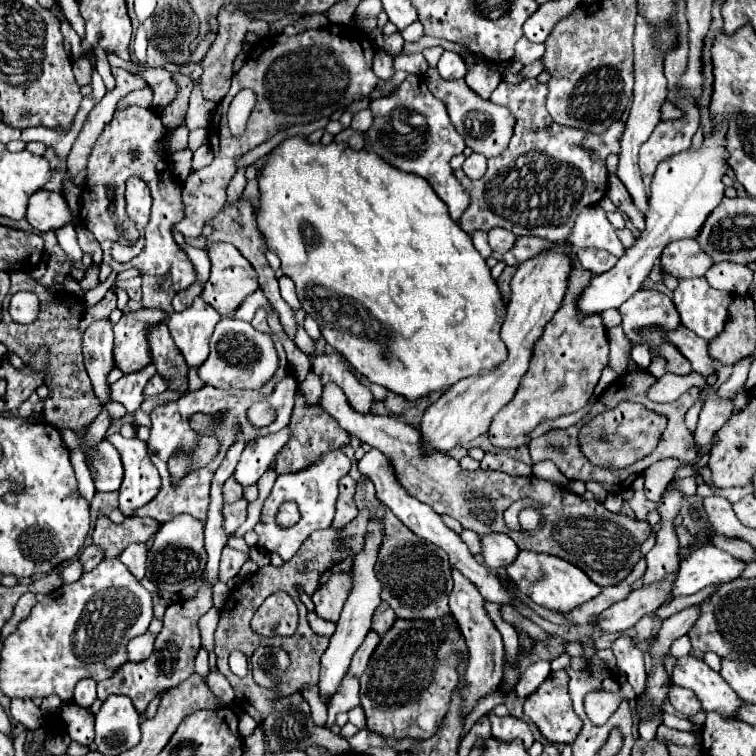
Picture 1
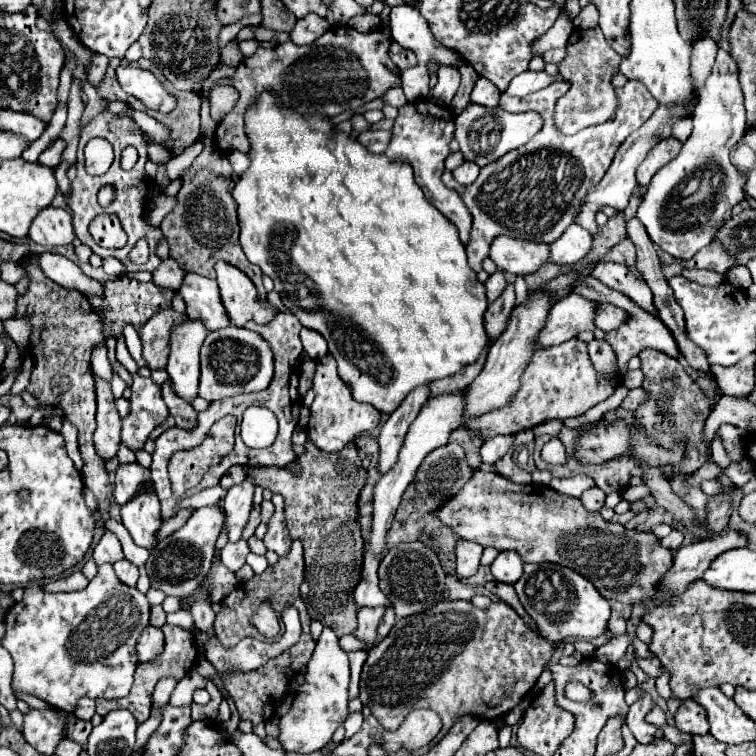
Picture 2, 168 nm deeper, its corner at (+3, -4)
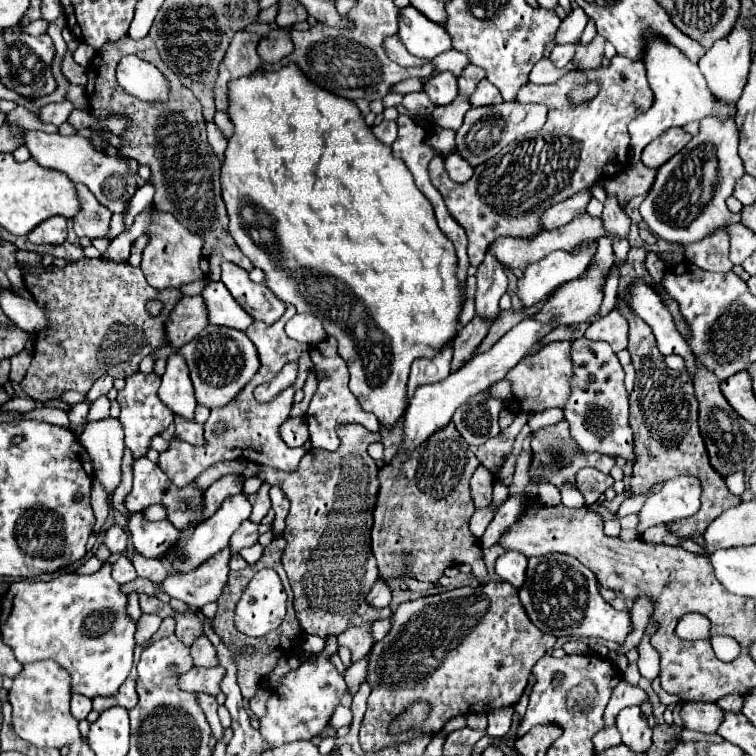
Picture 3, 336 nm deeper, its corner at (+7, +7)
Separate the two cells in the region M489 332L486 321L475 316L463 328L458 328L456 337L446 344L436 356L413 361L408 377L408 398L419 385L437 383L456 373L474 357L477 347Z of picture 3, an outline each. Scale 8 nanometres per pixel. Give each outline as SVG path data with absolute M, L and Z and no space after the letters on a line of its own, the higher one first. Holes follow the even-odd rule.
M477 316L465 327L458 328L456 337L452 340L453 358L450 364L450 374L456 373L469 363L488 332L486 321Z
M452 342L446 344L436 356L420 358L413 361L408 377L408 398L419 385L437 383L450 374L450 364L453 358Z

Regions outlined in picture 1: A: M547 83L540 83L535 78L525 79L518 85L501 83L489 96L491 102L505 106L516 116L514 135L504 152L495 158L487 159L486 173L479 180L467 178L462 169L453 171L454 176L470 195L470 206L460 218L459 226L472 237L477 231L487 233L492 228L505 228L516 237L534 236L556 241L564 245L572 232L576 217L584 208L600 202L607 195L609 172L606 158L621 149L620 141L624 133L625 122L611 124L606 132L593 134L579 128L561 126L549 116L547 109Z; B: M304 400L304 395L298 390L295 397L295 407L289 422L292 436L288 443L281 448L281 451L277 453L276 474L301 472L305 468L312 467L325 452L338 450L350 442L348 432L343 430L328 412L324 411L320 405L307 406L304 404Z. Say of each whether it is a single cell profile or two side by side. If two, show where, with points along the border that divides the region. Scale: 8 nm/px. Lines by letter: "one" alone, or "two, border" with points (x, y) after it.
A: one
B: one

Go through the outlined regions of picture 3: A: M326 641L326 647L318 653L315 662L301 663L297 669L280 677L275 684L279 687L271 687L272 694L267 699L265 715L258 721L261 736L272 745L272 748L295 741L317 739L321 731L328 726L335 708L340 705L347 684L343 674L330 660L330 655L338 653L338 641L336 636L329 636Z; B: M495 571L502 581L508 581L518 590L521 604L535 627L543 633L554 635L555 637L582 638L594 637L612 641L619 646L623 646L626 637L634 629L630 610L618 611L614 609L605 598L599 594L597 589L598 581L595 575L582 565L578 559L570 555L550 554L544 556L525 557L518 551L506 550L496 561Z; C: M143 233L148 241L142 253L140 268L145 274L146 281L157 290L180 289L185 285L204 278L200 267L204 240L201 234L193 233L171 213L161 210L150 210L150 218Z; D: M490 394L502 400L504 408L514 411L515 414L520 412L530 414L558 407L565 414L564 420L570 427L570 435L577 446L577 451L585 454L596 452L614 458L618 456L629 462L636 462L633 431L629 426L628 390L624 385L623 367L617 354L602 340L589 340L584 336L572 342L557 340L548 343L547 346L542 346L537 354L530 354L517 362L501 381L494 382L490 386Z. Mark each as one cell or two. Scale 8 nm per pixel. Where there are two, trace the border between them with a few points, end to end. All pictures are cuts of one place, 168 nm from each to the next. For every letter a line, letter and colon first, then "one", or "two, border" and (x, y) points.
A: one
B: two, border (528, 558), (524, 582), (519, 589)
C: one
D: two, border (571, 342), (569, 356), (572, 365), (572, 377), (569, 380), (568, 399), (562, 408)

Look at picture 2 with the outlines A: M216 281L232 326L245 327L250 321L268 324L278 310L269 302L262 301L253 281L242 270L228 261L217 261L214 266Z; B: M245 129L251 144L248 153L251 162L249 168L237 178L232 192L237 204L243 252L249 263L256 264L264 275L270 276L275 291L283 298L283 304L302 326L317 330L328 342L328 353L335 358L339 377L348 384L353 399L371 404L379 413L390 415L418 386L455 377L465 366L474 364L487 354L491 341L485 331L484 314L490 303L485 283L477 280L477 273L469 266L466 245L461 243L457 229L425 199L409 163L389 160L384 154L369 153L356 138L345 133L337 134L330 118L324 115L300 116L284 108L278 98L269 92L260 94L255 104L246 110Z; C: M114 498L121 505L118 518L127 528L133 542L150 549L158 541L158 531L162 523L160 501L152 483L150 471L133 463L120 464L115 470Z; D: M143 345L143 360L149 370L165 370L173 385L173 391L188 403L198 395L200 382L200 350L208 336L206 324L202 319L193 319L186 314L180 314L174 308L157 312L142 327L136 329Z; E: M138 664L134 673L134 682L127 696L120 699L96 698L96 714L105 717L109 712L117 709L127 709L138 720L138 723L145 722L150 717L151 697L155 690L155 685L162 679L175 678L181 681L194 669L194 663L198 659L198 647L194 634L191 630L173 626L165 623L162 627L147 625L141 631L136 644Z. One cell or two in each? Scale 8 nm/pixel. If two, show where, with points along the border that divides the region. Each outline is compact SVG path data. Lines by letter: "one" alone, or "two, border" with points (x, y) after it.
A: one
B: one
C: two, border (151, 481), (148, 480), (131, 499), (127, 499), (121, 505)
D: two, border (188, 317), (180, 321), (171, 330), (168, 343), (169, 351), (164, 368)
E: two, border (161, 627), (163, 649), (151, 659), (138, 663)

